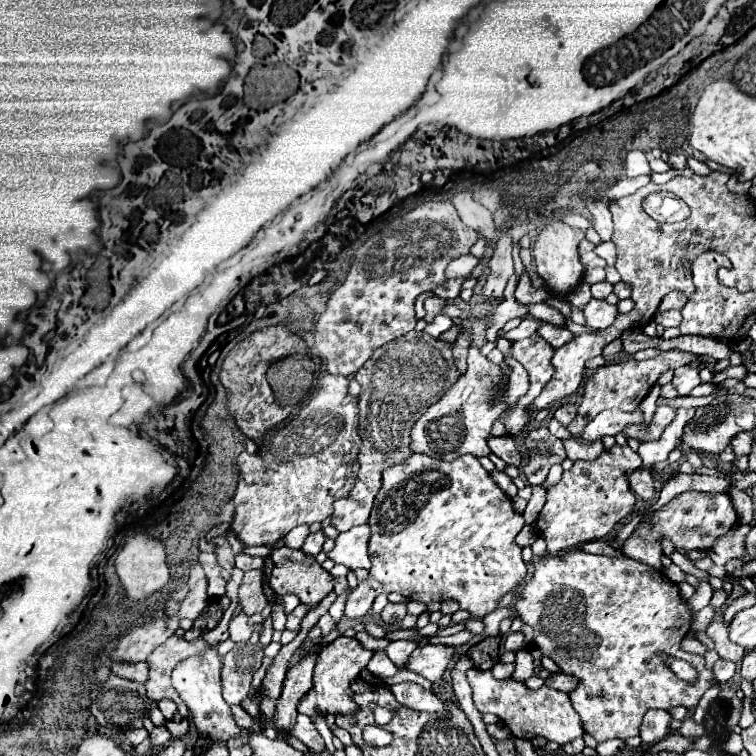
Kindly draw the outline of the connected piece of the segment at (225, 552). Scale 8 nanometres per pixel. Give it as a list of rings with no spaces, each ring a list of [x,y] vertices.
[[[217,536],[211,542],[215,544],[215,554],[217,554],[217,564],[221,566],[221,576],[225,580],[229,580],[231,570],[233,570],[233,558],[235,558],[235,554],[233,554],[233,550],[231,550],[231,546],[229,546],[229,542],[227,542],[225,536]]]

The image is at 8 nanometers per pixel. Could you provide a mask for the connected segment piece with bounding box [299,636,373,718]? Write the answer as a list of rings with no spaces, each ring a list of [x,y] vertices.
[[[339,636],[335,642],[331,642],[327,648],[323,648],[323,652],[317,656],[317,664],[315,664],[315,672],[313,672],[313,688],[311,692],[307,692],[307,696],[299,702],[299,712],[315,718],[317,710],[321,710],[323,714],[351,714],[357,710],[357,704],[353,702],[353,690],[351,690],[351,682],[355,678],[359,678],[361,670],[367,666],[367,662],[371,660],[373,650],[363,648],[355,638],[347,638],[347,636]]]

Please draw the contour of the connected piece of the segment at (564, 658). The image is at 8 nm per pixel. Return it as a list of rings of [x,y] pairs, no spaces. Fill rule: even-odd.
[[[583,550],[563,552],[561,556],[541,556],[535,560],[531,580],[521,586],[513,612],[525,624],[533,626],[533,644],[549,656],[563,670],[563,674],[571,674],[579,680],[577,690],[571,692],[571,702],[575,712],[581,716],[583,730],[597,742],[639,736],[641,720],[651,708],[667,710],[673,706],[685,706],[687,710],[695,710],[713,680],[713,672],[705,666],[699,654],[687,654],[679,648],[679,642],[689,632],[693,616],[687,602],[679,596],[677,584],[673,584],[667,576],[661,576],[659,570],[653,570],[633,558],[595,556]],[[663,654],[691,662],[699,670],[697,684],[679,680],[661,660]]]

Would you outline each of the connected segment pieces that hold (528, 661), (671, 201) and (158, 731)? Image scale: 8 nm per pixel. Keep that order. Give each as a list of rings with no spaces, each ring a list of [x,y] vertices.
[[[523,648],[517,652],[515,664],[517,664],[517,670],[515,670],[515,674],[513,674],[515,680],[525,682],[527,678],[533,676],[533,656],[531,656],[531,652],[529,652],[527,648]]]
[[[653,192],[643,200],[643,210],[657,222],[681,222],[689,216],[689,208],[683,200],[671,192]]]
[[[163,724],[163,726],[155,726],[155,728],[149,732],[149,738],[151,738],[151,746],[159,750],[159,748],[163,748],[163,746],[171,740],[171,734],[169,734],[167,726]]]

